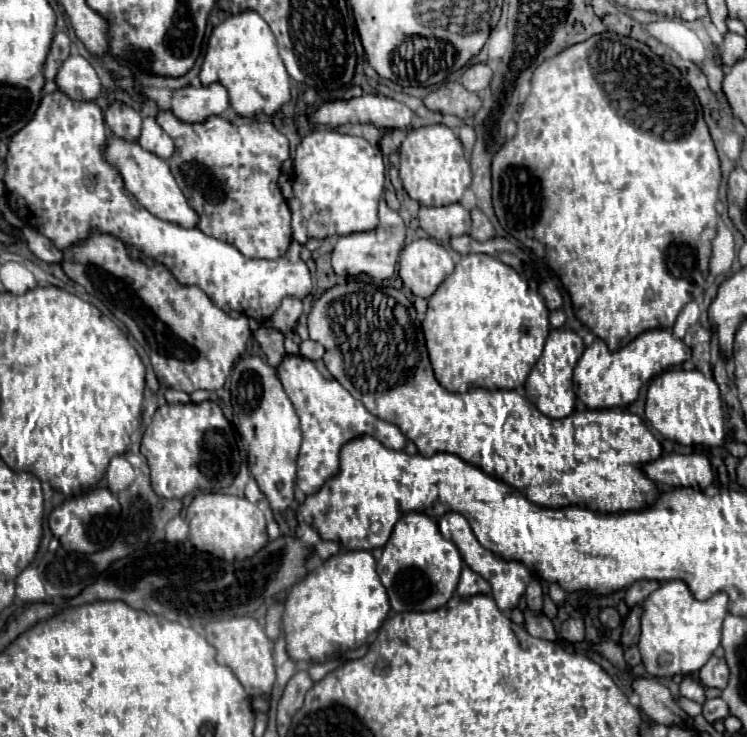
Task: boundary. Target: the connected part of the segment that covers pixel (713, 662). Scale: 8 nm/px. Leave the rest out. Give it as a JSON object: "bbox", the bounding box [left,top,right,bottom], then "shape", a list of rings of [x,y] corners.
{"bbox":[700,656,730,690],"shape":[[[712,656],[700,668],[700,682],[704,686],[708,686],[708,688],[720,688],[720,690],[724,690],[724,686],[728,684],[728,676],[730,676],[730,668],[728,668],[724,658]]]}

